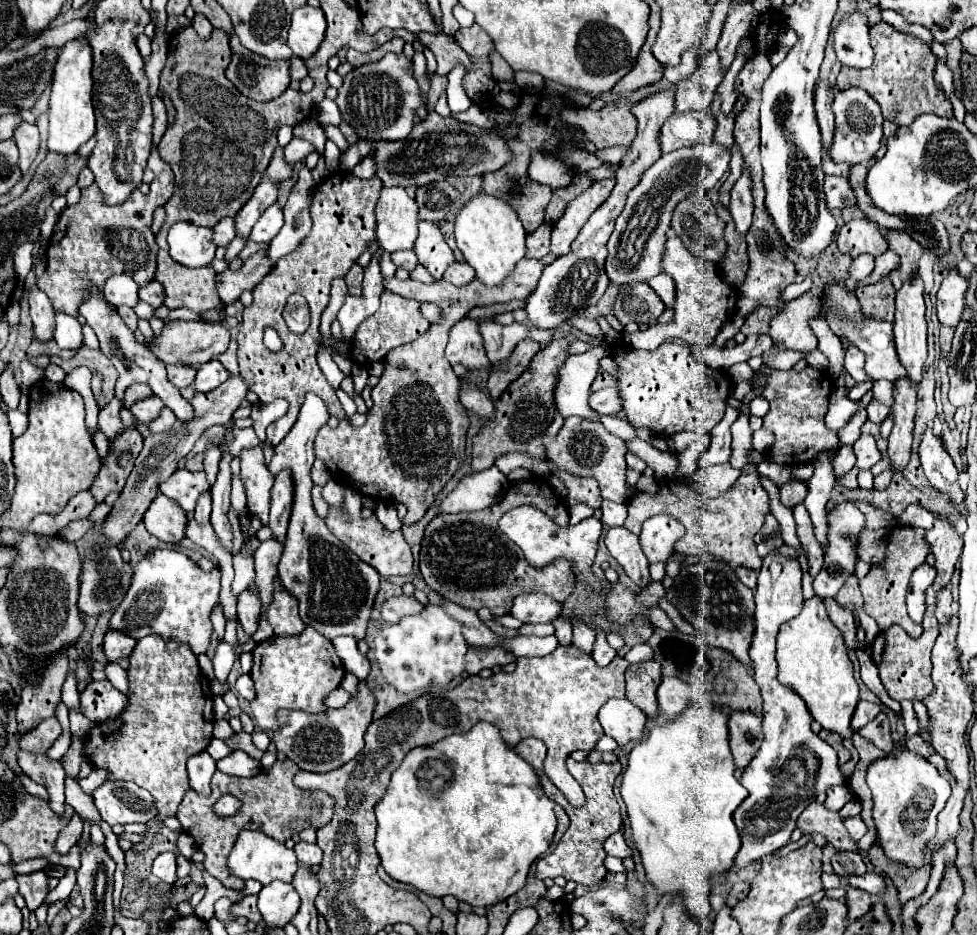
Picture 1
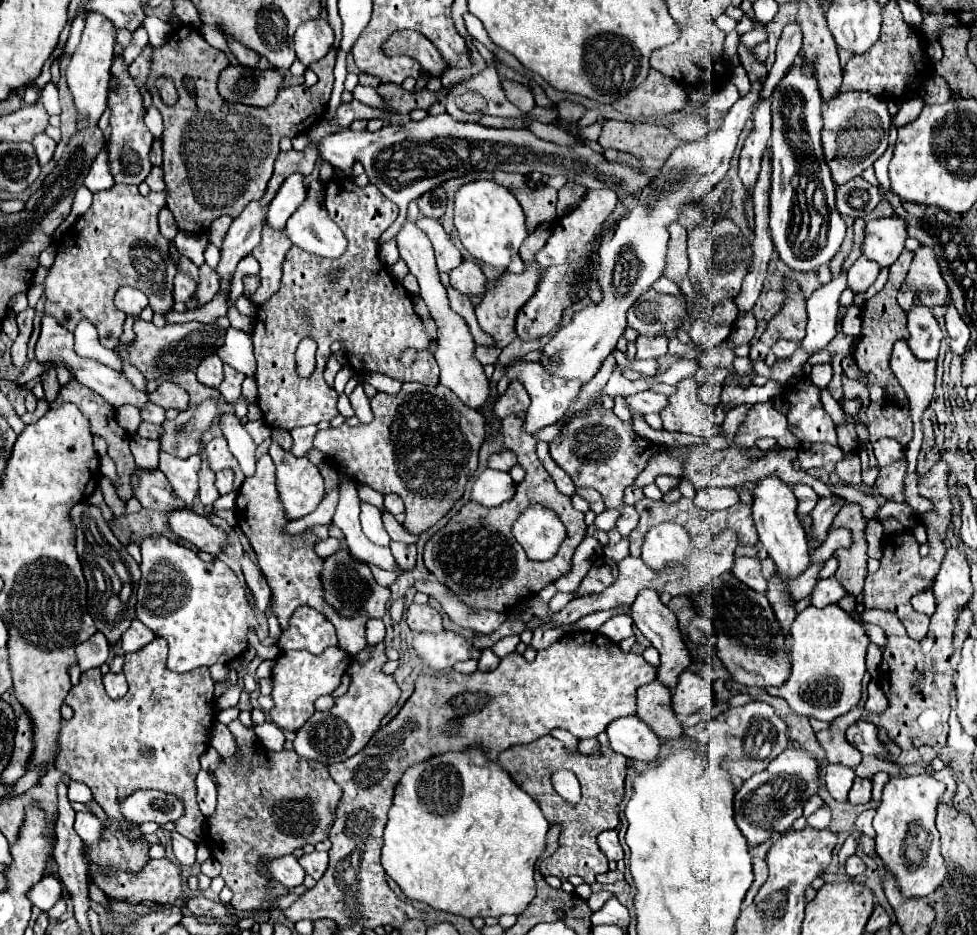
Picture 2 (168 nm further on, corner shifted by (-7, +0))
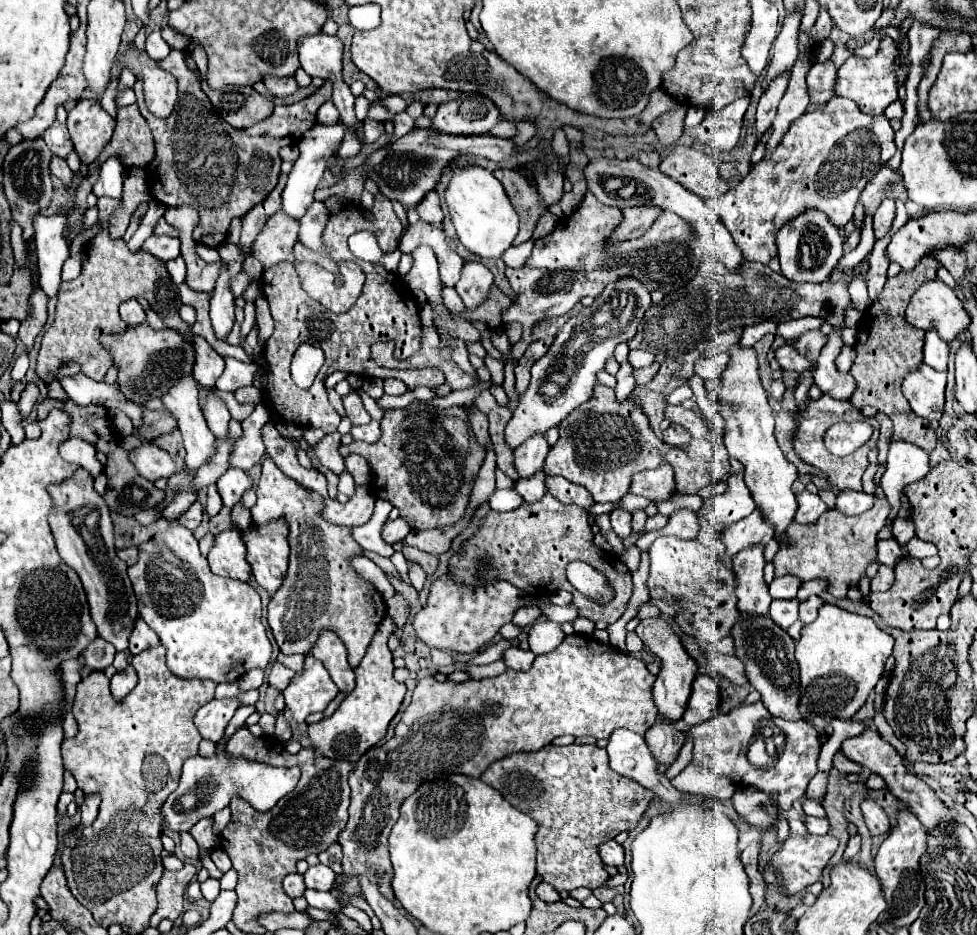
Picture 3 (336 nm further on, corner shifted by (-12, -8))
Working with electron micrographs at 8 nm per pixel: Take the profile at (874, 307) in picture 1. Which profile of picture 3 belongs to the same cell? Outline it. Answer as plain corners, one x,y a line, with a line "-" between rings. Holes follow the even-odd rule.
922,257
920,265
912,271
900,271
894,279
888,279
878,299
864,311
858,323
858,341
856,341
856,361
850,369
852,377
856,379
856,391
850,398
856,408
864,406
876,407
880,413
888,415
894,423
892,441
908,441
926,449
928,453
936,445
936,425
932,429
930,421
918,417
906,397
900,391
900,383
910,369
916,369
922,363
922,345
924,345
924,331
916,329
906,323
904,311
912,297
912,293
928,279
936,277
936,267
940,263
934,257

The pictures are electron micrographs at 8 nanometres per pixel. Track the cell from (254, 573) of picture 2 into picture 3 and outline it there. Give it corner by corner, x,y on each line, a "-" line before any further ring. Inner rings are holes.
272,521
258,531
248,529
244,535
246,541
246,559
252,567
252,577
256,583
274,595
284,579
288,569
288,527
284,521

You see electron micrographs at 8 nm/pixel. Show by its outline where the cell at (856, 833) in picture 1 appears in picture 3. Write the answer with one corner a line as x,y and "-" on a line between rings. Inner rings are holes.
872,799
862,801
862,813
864,813
866,825
870,829
870,835
876,837
876,835
886,835
890,831
890,821
888,821
886,813

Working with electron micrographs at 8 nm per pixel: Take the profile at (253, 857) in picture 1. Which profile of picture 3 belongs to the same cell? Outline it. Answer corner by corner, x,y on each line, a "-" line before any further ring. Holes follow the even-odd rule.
290,873
284,877
284,891
294,899
294,897
300,897
304,891
306,891
306,885
304,885
304,879
300,873

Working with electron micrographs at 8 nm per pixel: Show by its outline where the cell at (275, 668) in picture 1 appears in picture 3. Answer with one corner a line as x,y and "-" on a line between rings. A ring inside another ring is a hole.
306,657
302,671
292,677
290,685
282,693
294,723
302,725
310,713
324,711
326,705
338,695
338,689
336,683
330,681
324,665
318,659

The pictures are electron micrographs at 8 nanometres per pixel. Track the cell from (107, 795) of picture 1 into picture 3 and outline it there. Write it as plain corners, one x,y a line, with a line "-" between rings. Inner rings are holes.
222,751
222,755
214,755
212,759
196,755
192,759
186,759
182,769
182,783
160,807
162,829
172,829
178,833
190,831
190,827
196,825
196,821
200,821
202,817
210,817
216,811
224,809
234,795
240,795
246,801
250,801
250,805
256,811
268,811
296,787
298,777
300,777
298,767
282,769
256,761
240,761
240,759
236,761
230,759
226,751

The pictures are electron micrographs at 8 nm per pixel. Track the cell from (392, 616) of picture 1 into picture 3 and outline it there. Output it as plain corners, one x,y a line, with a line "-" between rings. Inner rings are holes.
450,577
436,579
432,583
428,603
416,613
412,625
416,635
428,647
438,647
444,651
450,649
460,653
474,653
474,651
480,651
486,643
490,643
504,623
512,621
512,615
518,607
528,603
532,603
530,597
524,591
514,589
506,581
500,581
488,587
470,589
466,585
454,583

